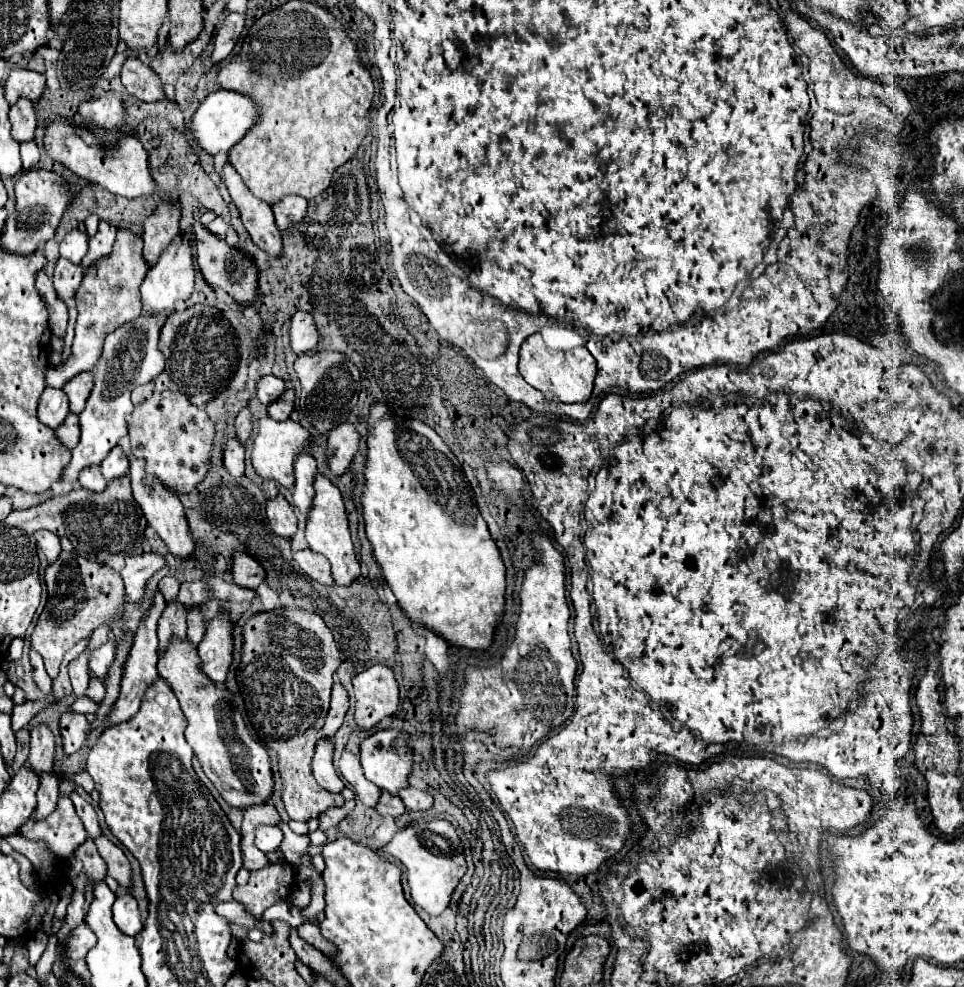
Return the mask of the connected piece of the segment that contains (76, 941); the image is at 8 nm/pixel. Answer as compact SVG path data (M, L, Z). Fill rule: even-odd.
M86 925L76 927L74 931L70 931L68 941L66 941L66 955L68 959L76 961L76 959L84 959L86 953L94 947L94 933L90 933L90 929L86 929Z

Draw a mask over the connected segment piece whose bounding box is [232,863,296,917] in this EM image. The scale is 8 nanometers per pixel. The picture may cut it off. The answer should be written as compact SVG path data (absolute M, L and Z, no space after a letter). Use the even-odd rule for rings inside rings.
M276 863L264 869L252 871L250 881L244 887L240 885L234 887L232 897L242 905L246 905L246 909L252 915L262 917L266 907L270 907L276 901L288 899L294 887L296 887L296 877L292 867L286 863L284 865Z

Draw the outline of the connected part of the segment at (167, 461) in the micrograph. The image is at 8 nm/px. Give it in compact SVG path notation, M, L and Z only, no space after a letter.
M154 391L148 399L134 407L128 419L128 437L132 455L146 461L144 485L154 481L172 493L192 493L210 469L214 423L204 409L190 405L190 399L180 391Z

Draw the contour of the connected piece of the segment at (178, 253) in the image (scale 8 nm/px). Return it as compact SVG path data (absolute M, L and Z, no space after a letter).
M178 235L170 245L160 253L156 263L148 269L146 279L140 287L144 313L172 313L178 307L178 299L188 299L194 289L194 253L190 247L190 237Z

